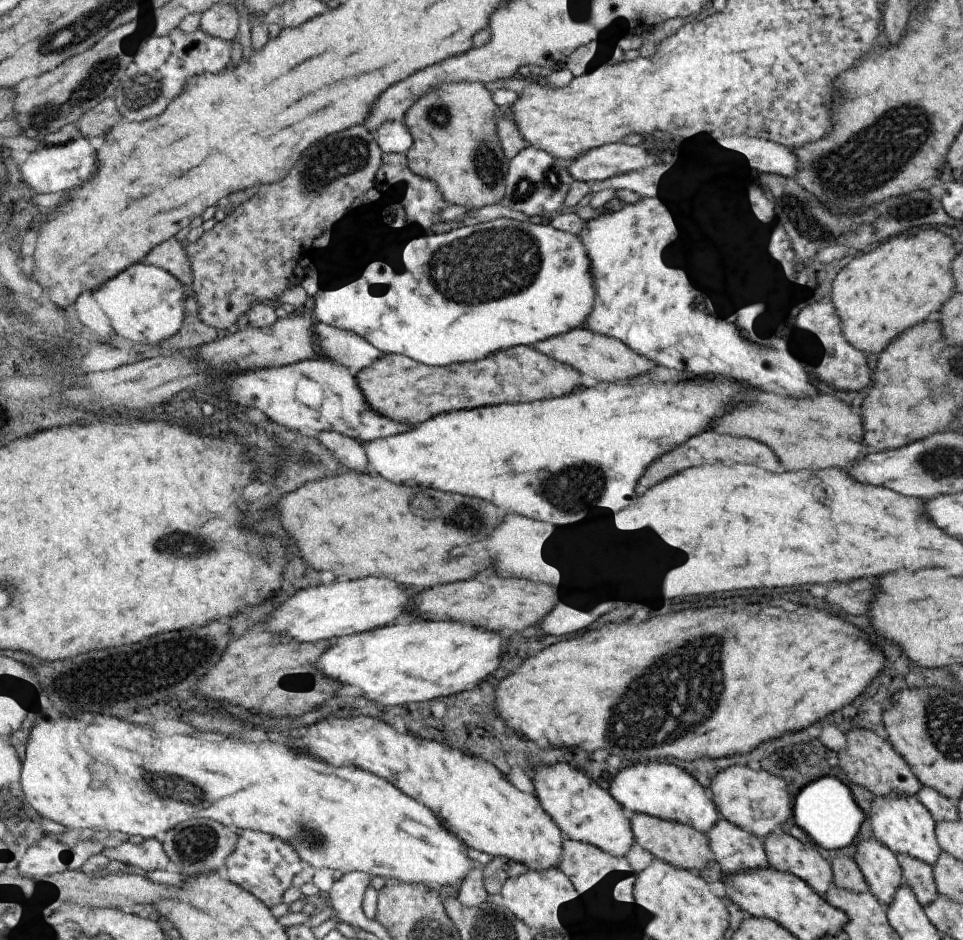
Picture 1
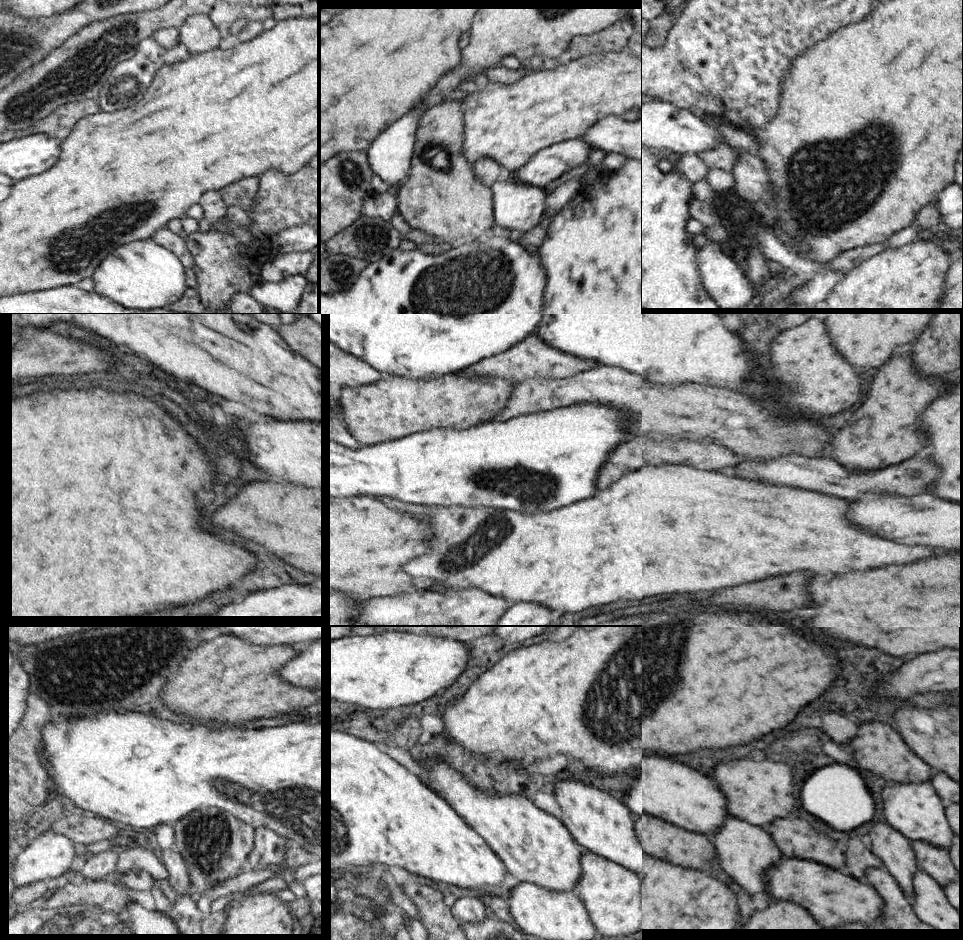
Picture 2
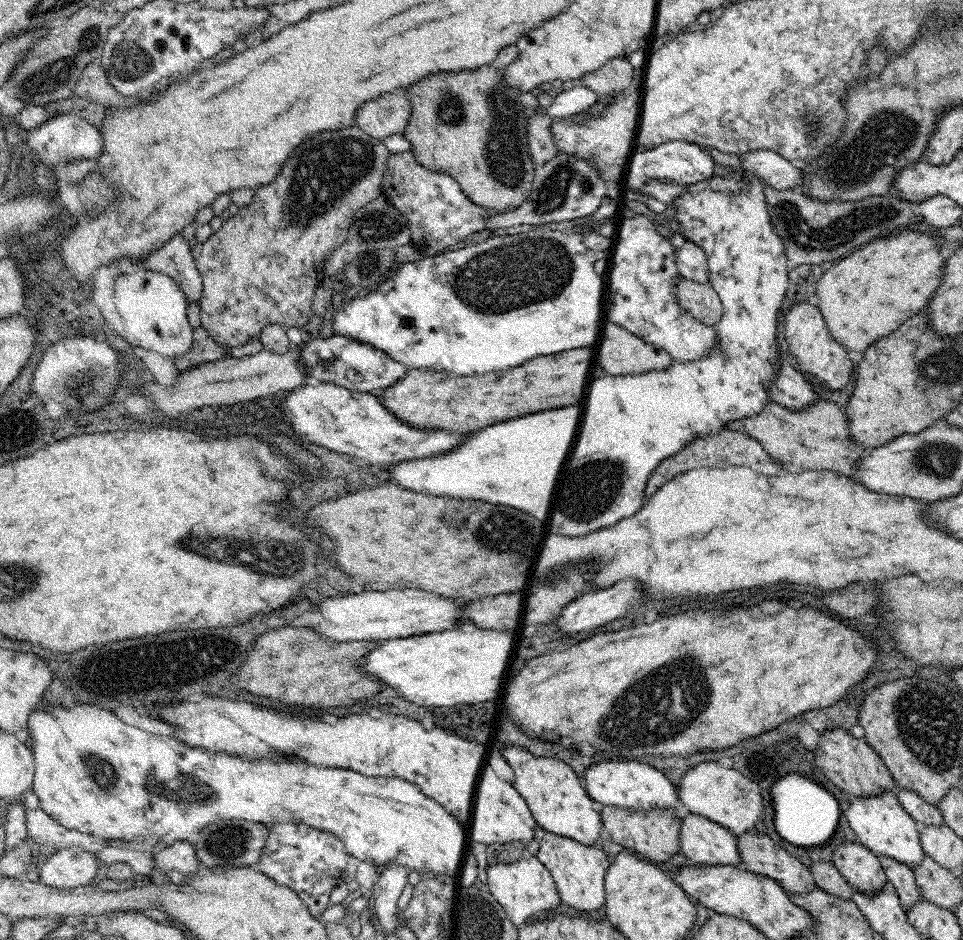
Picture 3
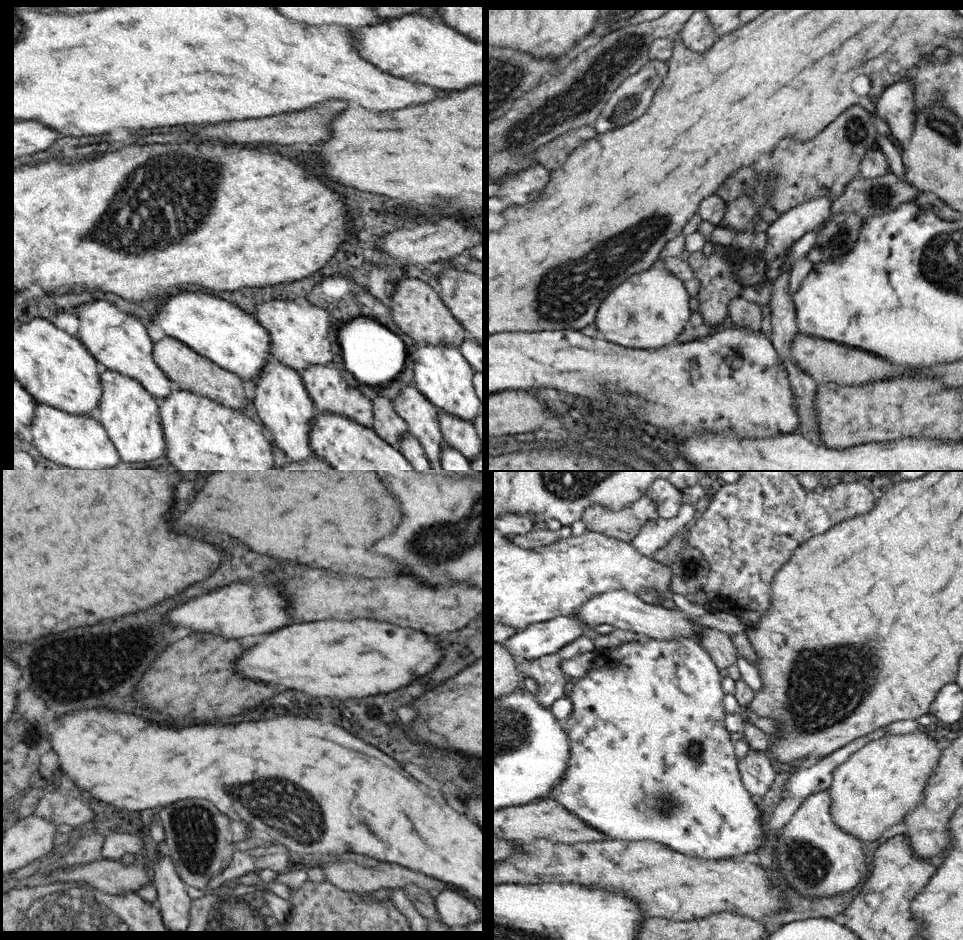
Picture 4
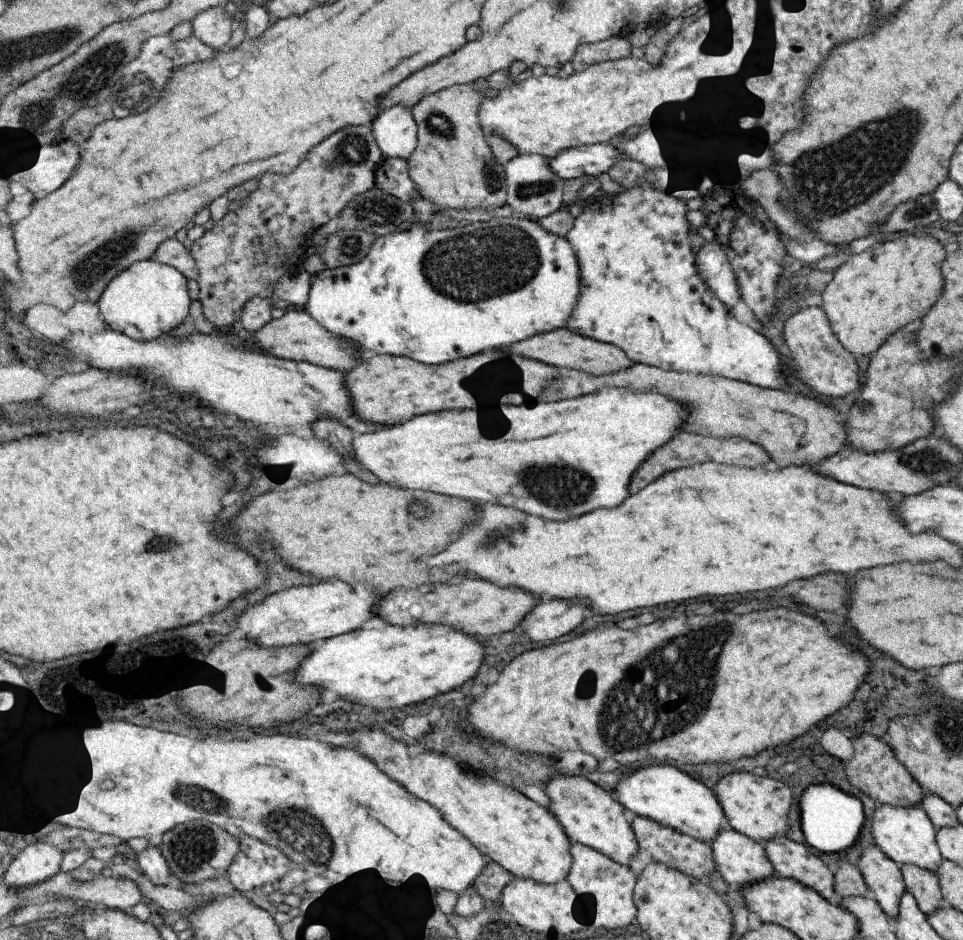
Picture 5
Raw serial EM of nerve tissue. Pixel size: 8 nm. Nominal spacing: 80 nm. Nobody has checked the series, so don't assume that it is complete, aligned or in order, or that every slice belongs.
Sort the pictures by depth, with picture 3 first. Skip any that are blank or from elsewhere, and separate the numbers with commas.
3, 1, 5, 2, 4

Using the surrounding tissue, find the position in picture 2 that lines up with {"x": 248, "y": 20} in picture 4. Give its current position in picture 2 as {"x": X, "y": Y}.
{"x": 699, "y": 493}

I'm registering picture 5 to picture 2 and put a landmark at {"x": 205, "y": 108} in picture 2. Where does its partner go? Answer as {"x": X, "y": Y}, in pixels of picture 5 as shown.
{"x": 212, "y": 103}

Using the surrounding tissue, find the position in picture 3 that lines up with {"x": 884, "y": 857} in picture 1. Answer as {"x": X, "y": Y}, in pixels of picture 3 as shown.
{"x": 868, "y": 868}

